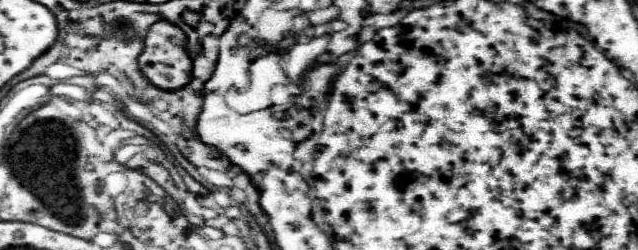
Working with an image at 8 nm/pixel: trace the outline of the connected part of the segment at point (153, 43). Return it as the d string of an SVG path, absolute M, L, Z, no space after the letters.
M158 20L156 24L150 26L146 38L144 38L144 50L138 56L138 66L142 74L148 78L148 82L160 90L180 90L192 80L192 58L188 56L186 48L186 36L184 32L168 22L168 20Z

